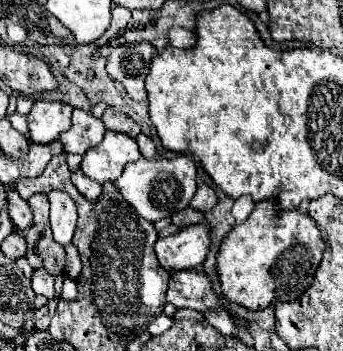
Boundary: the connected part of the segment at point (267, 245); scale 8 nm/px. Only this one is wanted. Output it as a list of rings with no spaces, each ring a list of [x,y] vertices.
[[[274,199],[260,201],[248,215],[248,219],[240,225],[234,225],[232,231],[220,243],[216,257],[216,273],[220,277],[222,295],[228,301],[246,307],[248,311],[258,311],[268,305],[276,305],[278,301],[296,301],[312,285],[314,273],[322,261],[324,247],[326,245],[322,241],[320,229],[316,227],[316,223],[312,223],[310,215],[298,213],[296,209],[280,211]]]

